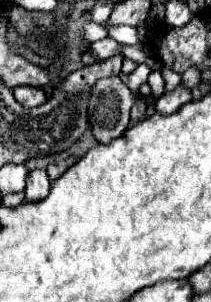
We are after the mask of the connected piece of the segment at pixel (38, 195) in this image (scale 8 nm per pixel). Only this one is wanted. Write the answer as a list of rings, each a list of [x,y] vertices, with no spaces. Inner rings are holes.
[[[32,170],[28,174],[28,184],[24,188],[24,202],[38,202],[38,200],[44,200],[50,192],[50,180],[48,180],[48,174],[46,170]]]

